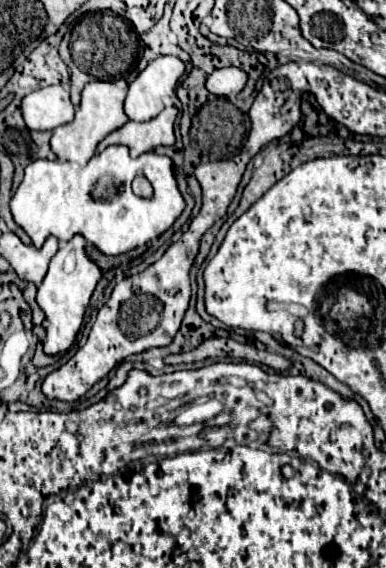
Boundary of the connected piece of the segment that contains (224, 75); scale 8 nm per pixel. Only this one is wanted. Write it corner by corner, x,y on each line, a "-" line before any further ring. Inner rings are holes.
223,67
223,69
215,69
209,77
207,77
207,89
213,95
219,97
229,97
229,95
237,95
245,89
247,85
247,73
239,67

